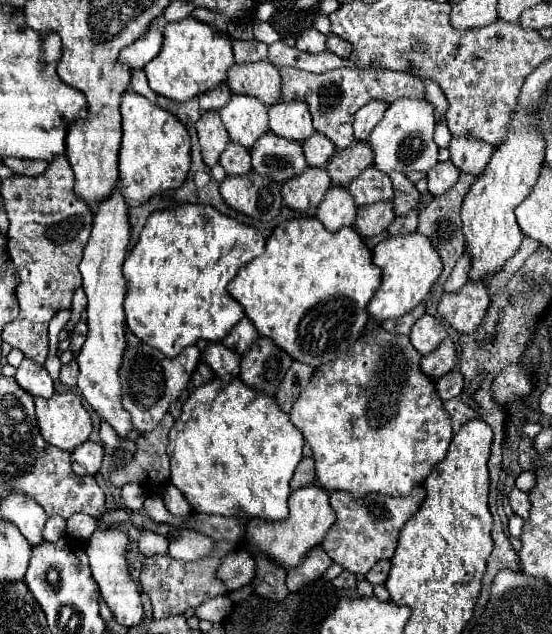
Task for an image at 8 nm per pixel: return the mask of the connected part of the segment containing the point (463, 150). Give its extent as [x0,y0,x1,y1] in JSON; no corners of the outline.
[450,136,494,174]

